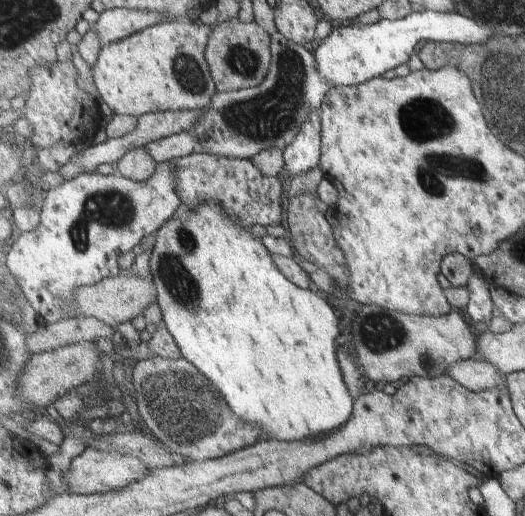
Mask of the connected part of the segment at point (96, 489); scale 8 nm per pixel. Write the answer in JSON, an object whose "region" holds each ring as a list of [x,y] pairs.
{"region":[[[88,448],[82,455],[74,458],[70,469],[62,475],[64,485],[68,485],[68,492],[74,494],[103,494],[114,490],[121,490],[129,484],[146,477],[150,473],[148,467],[140,463],[134,456],[106,451],[101,449]]]}

